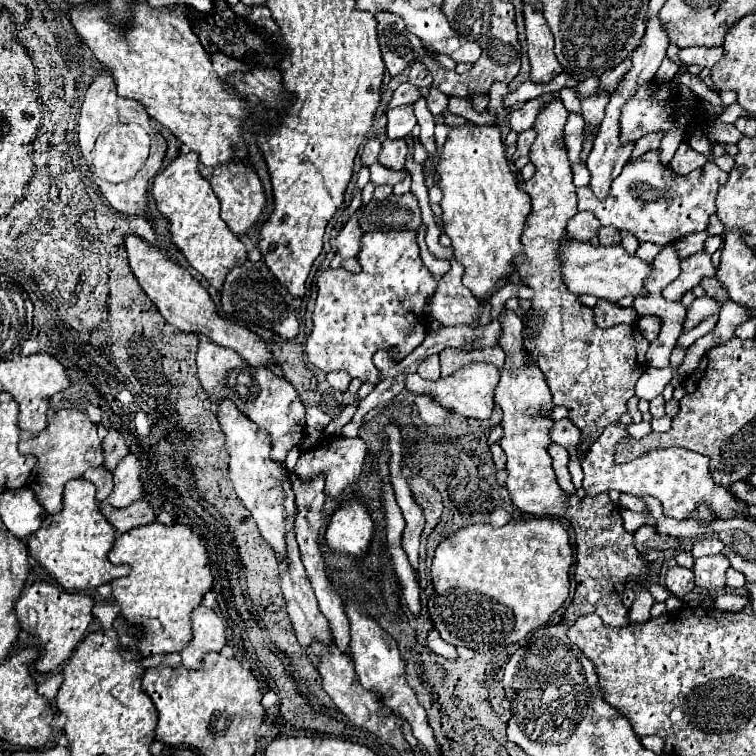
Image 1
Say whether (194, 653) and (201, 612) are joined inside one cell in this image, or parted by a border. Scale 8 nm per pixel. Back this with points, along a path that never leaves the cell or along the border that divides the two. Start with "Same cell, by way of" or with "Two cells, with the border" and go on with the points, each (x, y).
Same cell, by way of (200, 633)

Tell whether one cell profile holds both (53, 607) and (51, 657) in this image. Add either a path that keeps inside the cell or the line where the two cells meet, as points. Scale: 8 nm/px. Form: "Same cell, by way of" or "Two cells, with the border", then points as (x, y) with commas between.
Same cell, by way of (53, 653)

